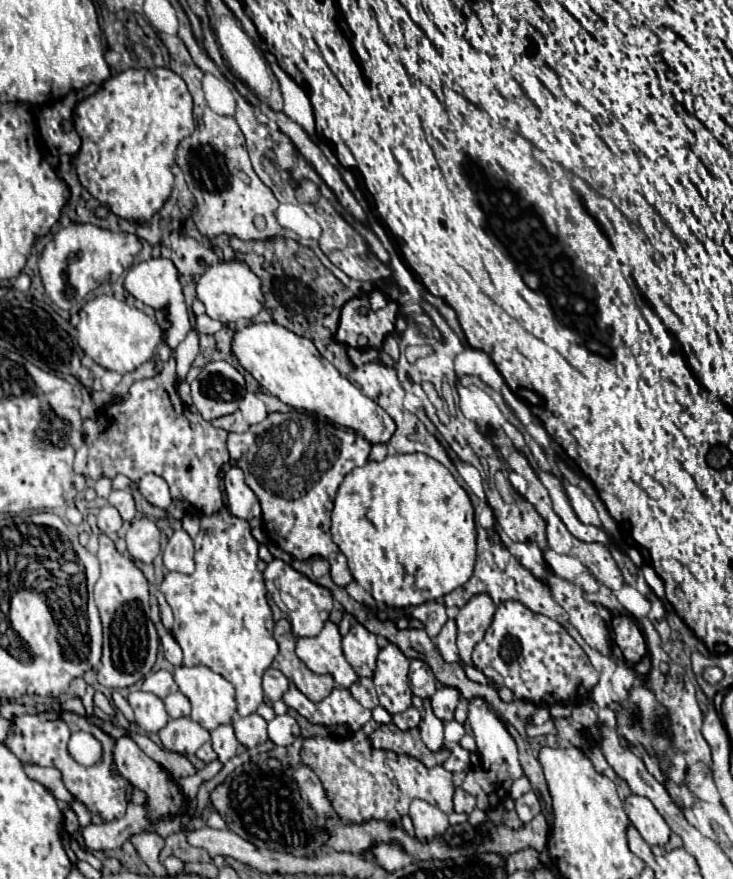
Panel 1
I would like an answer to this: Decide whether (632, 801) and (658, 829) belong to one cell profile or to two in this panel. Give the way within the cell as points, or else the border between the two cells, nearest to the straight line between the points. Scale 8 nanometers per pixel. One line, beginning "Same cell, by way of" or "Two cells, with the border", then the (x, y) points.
Same cell, by way of (648, 813)

